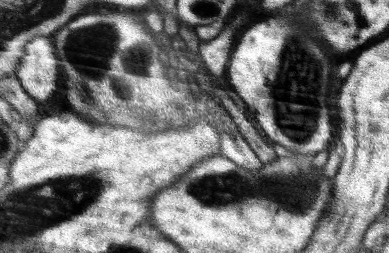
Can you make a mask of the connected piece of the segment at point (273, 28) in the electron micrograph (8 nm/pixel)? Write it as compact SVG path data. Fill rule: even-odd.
M260 16L260 21L253 20L244 28L236 42L236 49L228 61L226 81L256 116L256 122L268 139L302 155L324 151L334 135L328 107L328 85L332 77L332 59L328 53L308 35L304 35L300 27L292 25L288 19L282 19L282 16L264 19Z

